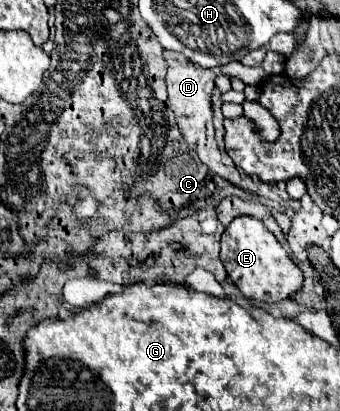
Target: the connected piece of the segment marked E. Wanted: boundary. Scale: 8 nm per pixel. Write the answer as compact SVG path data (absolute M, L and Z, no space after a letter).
M238 216L224 230L220 258L228 270L232 284L236 284L238 290L252 300L260 302L286 300L294 292L298 292L304 282L300 268L290 260L288 252L282 248L276 236L272 236L272 232L268 232L268 228L264 228L264 224L260 224L260 220L252 216Z

